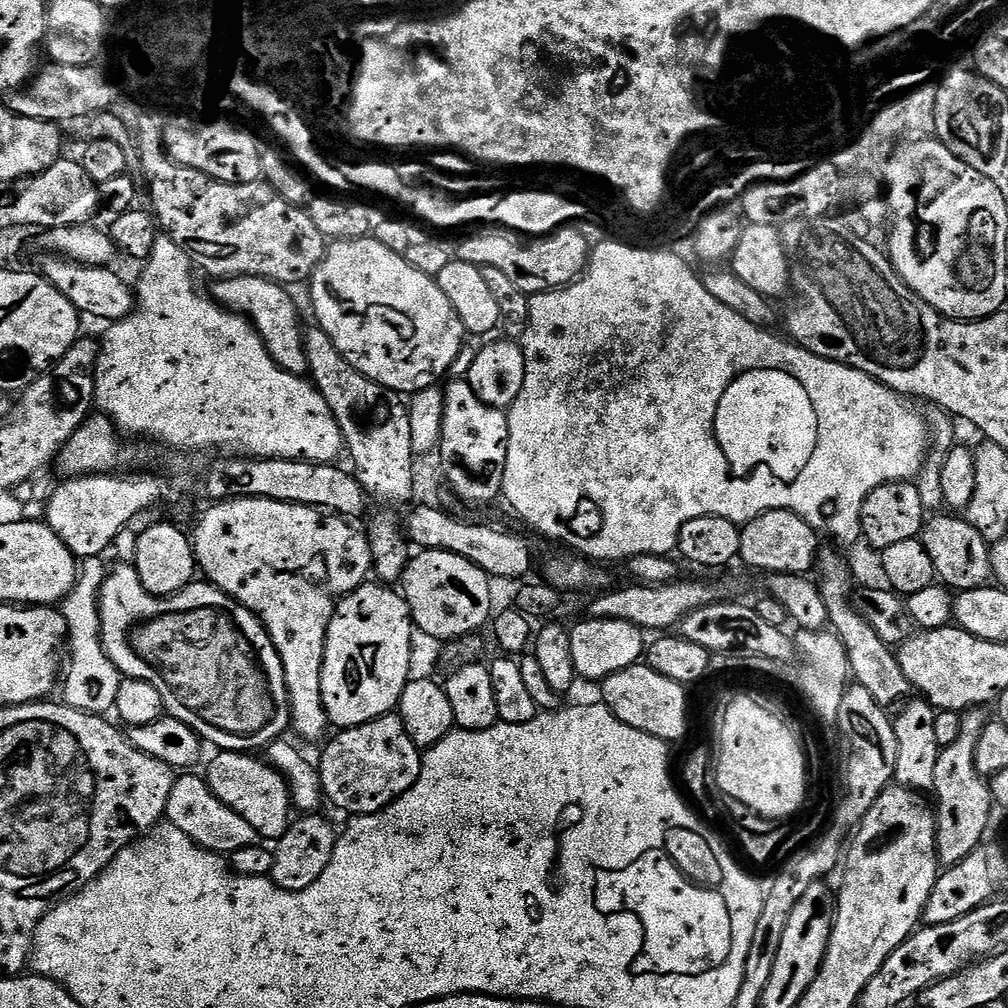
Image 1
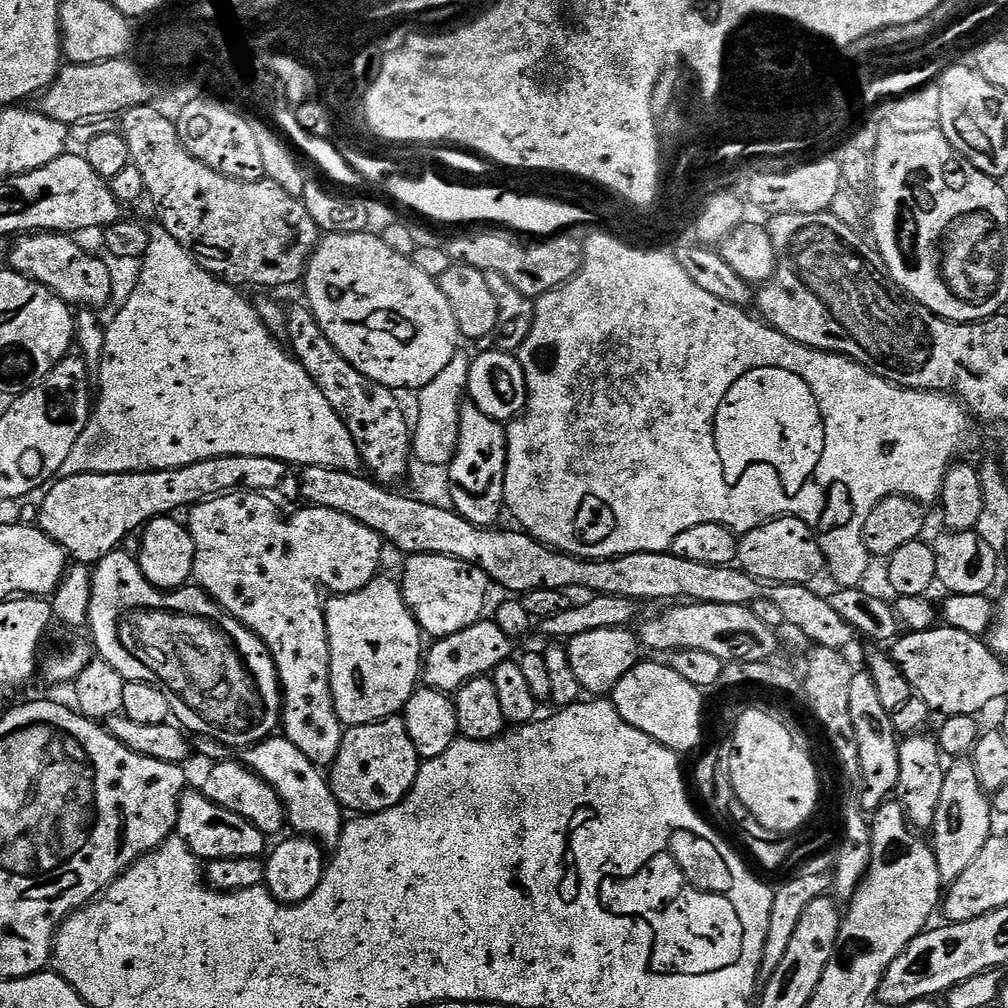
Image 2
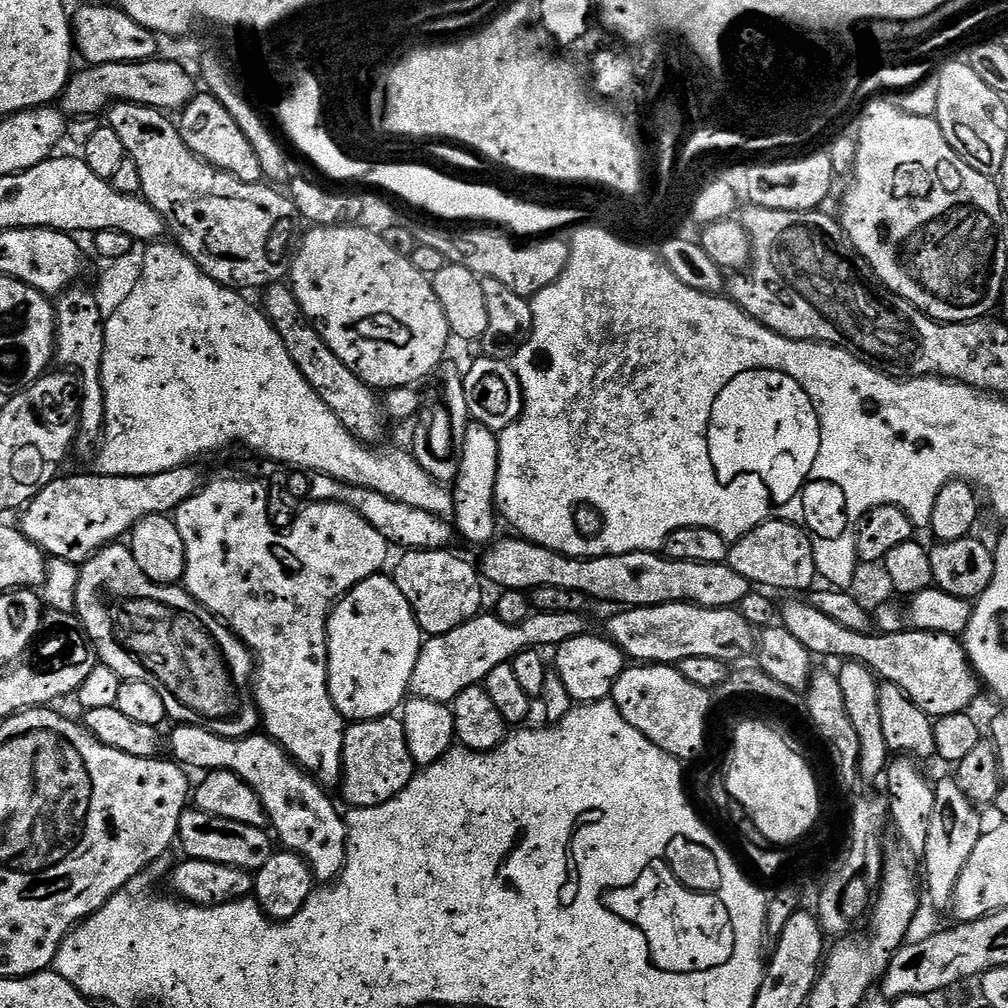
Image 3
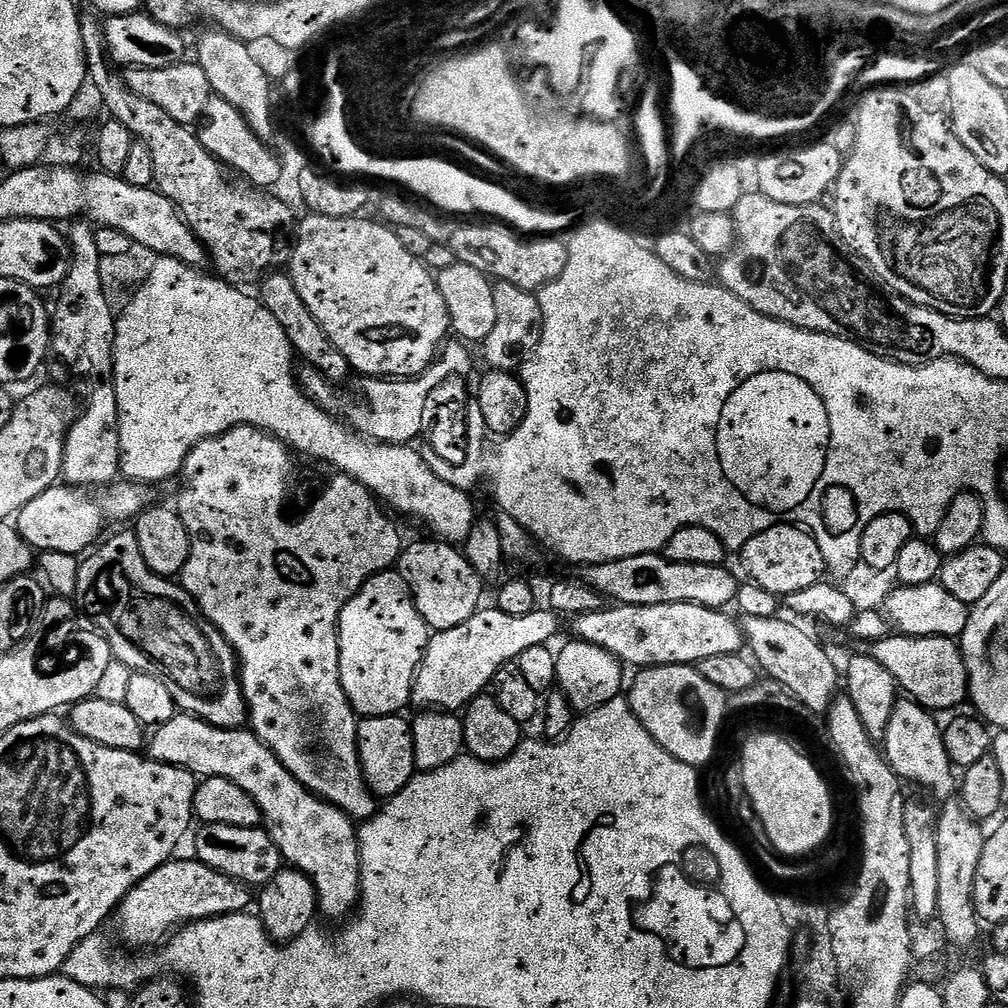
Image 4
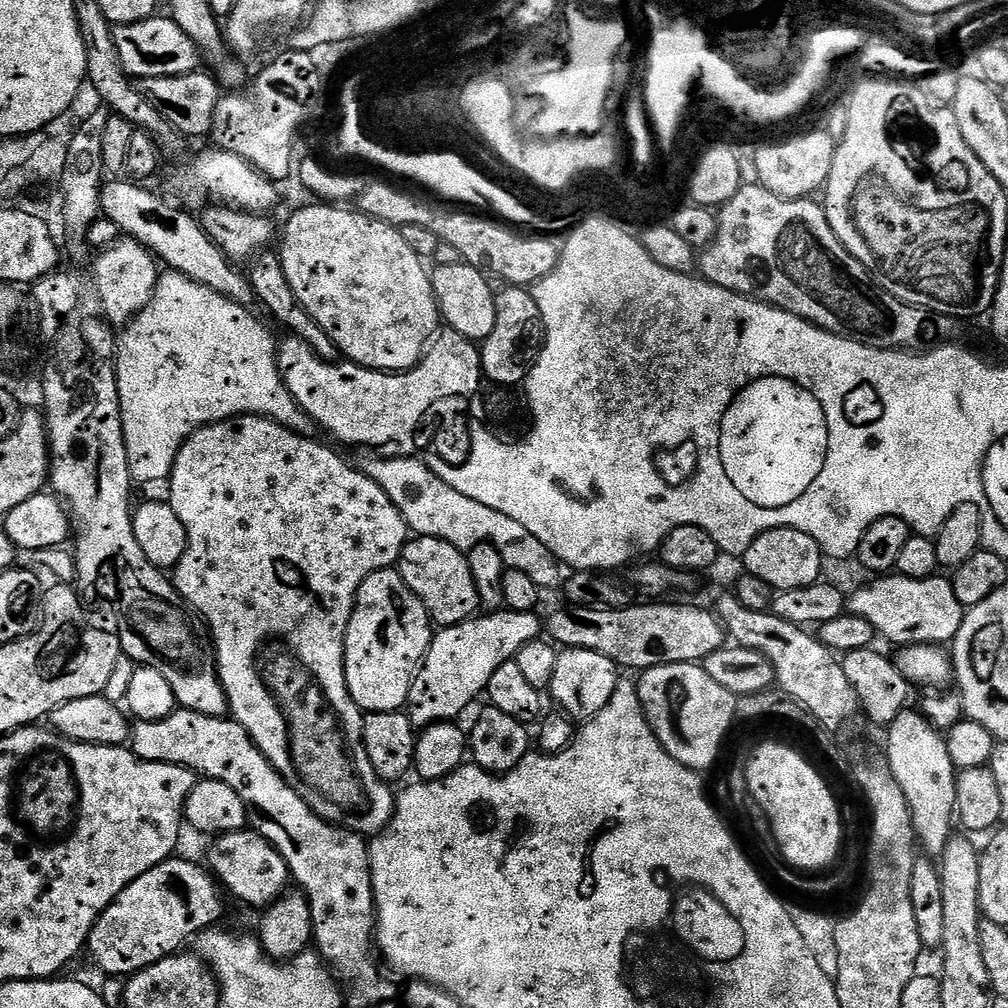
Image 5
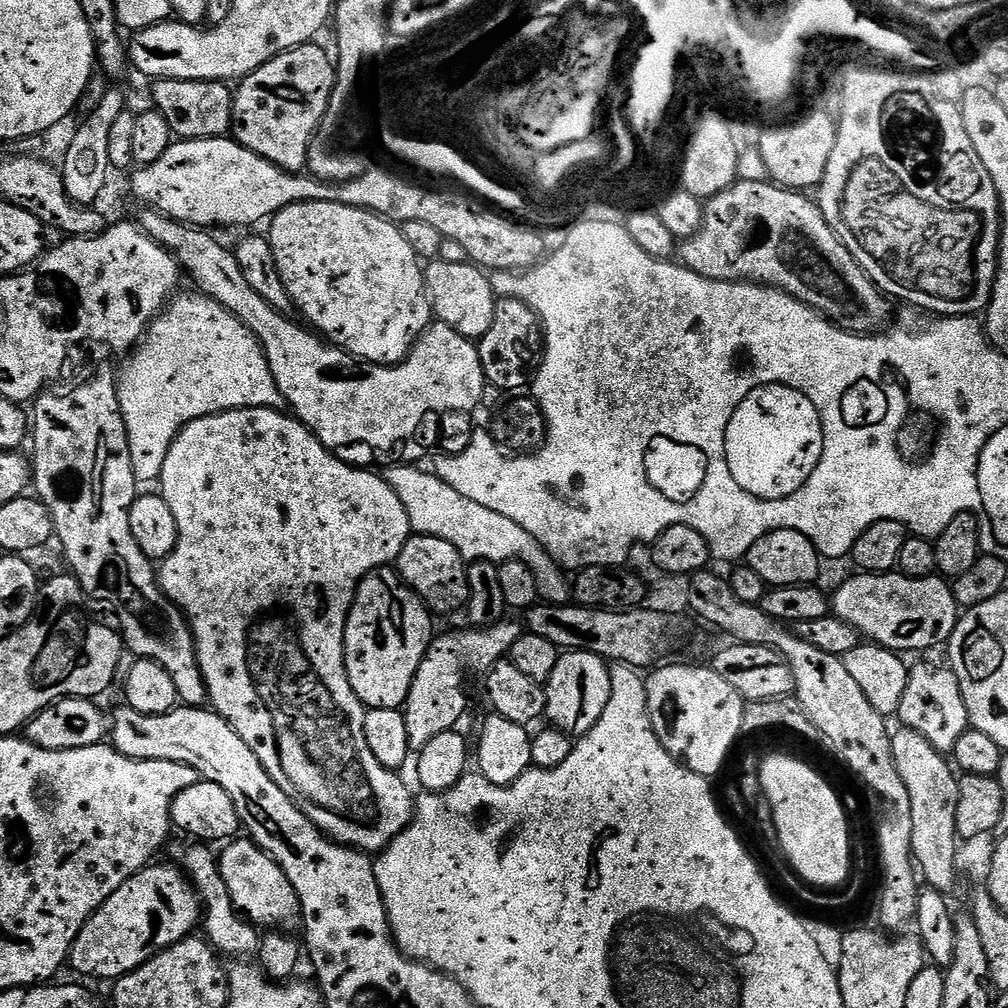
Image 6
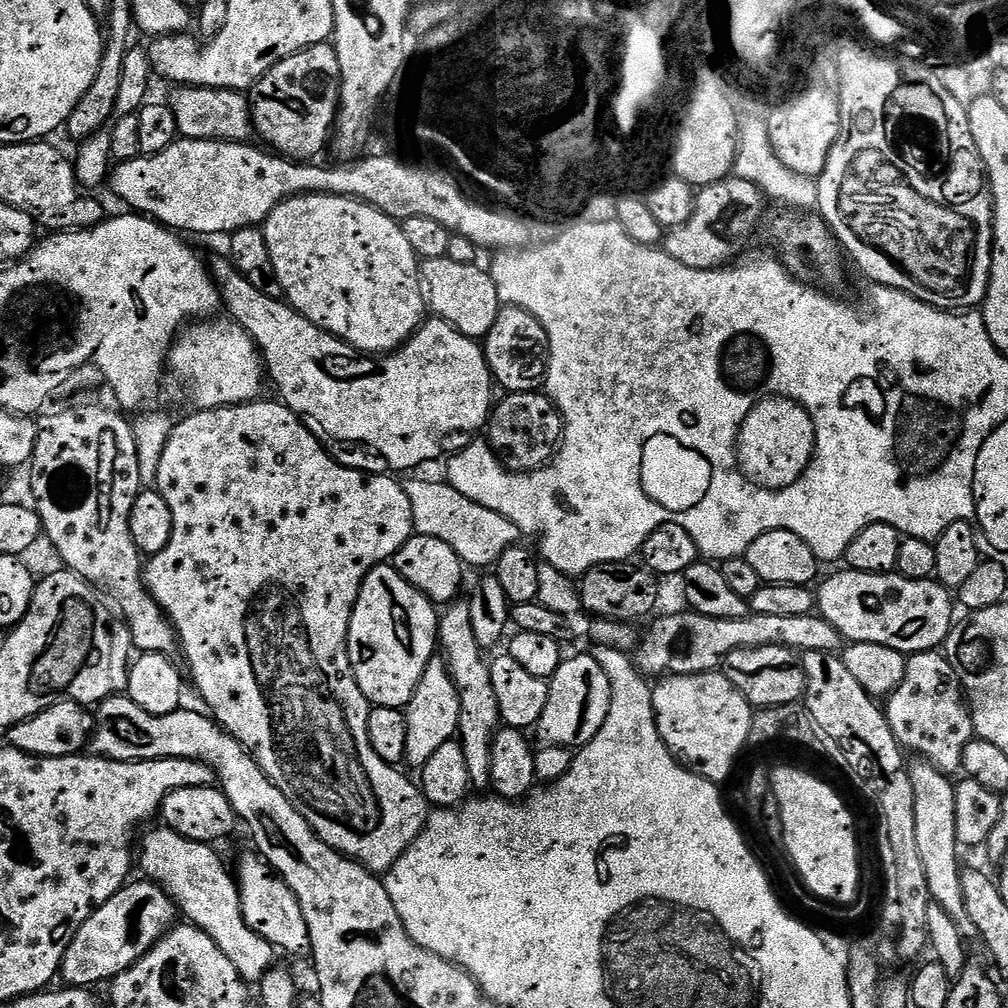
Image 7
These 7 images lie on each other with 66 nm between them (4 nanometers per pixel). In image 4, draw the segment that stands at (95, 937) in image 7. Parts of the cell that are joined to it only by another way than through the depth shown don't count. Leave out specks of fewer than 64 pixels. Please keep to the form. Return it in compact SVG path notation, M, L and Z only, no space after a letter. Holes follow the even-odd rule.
M173 858L167 864L158 866L158 870L138 882L138 886L134 886L120 901L114 913L116 932L122 943L136 948L132 950L155 949L185 924L249 911L248 903L251 900L253 903L254 896L248 893L251 891L245 885L206 866L201 860L180 859Z

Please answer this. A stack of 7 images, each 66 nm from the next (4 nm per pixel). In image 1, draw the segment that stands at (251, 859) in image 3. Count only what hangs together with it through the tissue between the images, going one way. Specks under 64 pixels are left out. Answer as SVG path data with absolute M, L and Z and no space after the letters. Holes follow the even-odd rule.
M180 774L172 781L170 798L168 799L167 823L178 826L182 834L186 834L198 846L217 854L231 854L246 846L257 843L256 831L226 802L222 802L208 789L207 779L203 775Z

